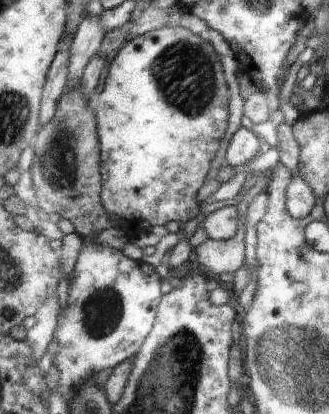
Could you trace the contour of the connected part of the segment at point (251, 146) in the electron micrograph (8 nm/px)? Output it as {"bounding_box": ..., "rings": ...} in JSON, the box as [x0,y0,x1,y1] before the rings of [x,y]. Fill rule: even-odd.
{"bounding_box":[224,128,263,167],"rings":[[[238,128],[230,139],[225,153],[224,162],[232,167],[244,167],[250,160],[260,153],[260,145],[263,141],[254,132],[247,128]]]}

